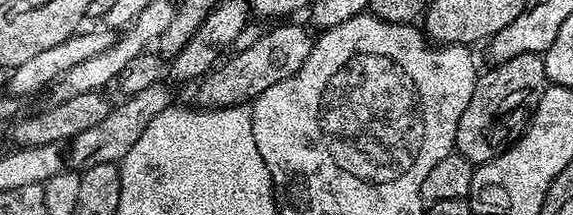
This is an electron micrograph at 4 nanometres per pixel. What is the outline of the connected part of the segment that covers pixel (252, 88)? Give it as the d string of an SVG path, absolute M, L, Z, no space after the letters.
M283 21L280 27L264 33L255 39L244 51L239 51L231 60L220 62L218 66L203 76L195 95L199 98L198 106L203 109L213 107L237 107L254 101L265 89L277 85L277 81L285 81L285 77L293 77L305 65L313 46L312 36L307 36L303 27L295 23Z

